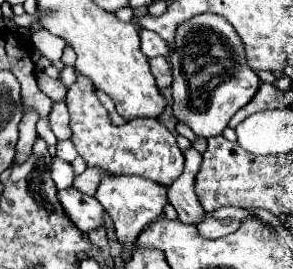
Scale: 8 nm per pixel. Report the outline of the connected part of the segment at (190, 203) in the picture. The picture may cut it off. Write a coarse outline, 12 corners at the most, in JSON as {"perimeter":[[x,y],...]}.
{"perimeter":[[185,152],[185,170],[169,186],[171,206],[183,224],[205,220],[195,190],[201,154]]}

